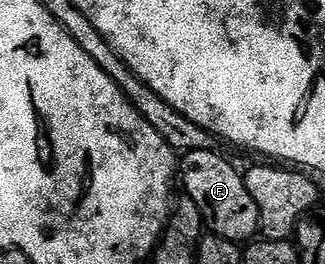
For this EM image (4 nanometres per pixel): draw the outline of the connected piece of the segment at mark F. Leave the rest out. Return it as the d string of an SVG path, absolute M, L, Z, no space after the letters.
M214 148L207 149L193 149L188 150L183 157L181 163L181 180L185 185L185 189L190 197L190 202L197 205L201 211L204 220L211 221L214 229L212 229L218 236L221 236L226 241L235 241L238 243L245 243L245 240L254 240L259 227L262 228L263 216L261 213L261 206L250 193L244 179L244 174L225 157L215 152Z

